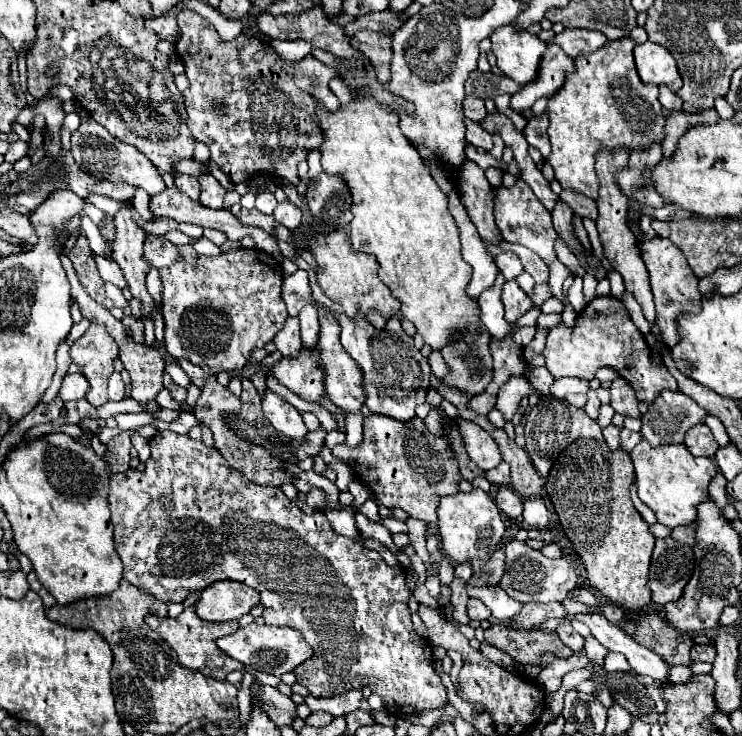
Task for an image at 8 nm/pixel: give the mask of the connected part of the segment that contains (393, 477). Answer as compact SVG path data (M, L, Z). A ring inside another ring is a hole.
M370 414L364 418L360 446L350 448L348 444L338 444L332 448L332 456L352 468L354 480L360 478L376 496L378 504L390 510L402 508L410 518L424 522L436 518L438 498L456 494L458 482L462 480L450 440L428 432L424 420L418 416L410 422L400 422L384 414Z

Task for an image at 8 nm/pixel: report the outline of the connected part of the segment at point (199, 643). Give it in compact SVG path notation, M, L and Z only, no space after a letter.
M194 606L190 608L184 608L184 612L178 616L178 618L156 618L156 616L150 616L146 618L148 626L162 638L170 644L170 648L178 654L178 660L182 666L190 668L190 670L196 670L208 678L216 678L216 680L226 680L226 676L234 670L240 670L244 672L244 666L242 662L236 662L234 658L230 658L228 654L224 654L218 646L216 646L216 640L222 638L222 636L228 636L232 632L236 632L240 628L238 620L230 620L230 622L220 622L220 624L212 624L212 622L202 622L196 614L194 614Z

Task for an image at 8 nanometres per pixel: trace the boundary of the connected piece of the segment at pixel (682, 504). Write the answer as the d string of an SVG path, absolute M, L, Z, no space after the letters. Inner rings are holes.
M648 442L634 446L630 458L636 470L638 496L656 514L658 522L668 528L690 526L696 520L696 506L710 498L708 484L716 476L714 462L710 458L692 456L682 444L652 448Z

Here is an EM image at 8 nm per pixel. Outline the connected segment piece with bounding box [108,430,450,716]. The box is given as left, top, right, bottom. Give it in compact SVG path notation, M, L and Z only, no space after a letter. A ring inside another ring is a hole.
M164 430L164 432L156 432L150 440L150 458L146 460L146 468L142 472L138 470L126 470L120 474L114 474L110 480L110 496L108 496L108 504L112 510L112 524L114 524L114 544L116 544L116 552L120 554L122 562L124 562L124 580L130 582L132 586L144 590L146 594L170 604L170 602L184 602L184 598L196 590L204 590L206 586L210 586L212 582L218 580L236 580L236 582L244 582L250 588L256 588L260 592L260 604L264 606L262 618L266 624L272 626L290 626L294 630L300 630L306 638L306 642L314 648L312 658L298 666L298 670L294 672L298 678L298 684L306 686L310 690L312 696L316 698L330 698L348 690L364 690L370 688L374 694L378 694L388 710L396 710L390 712L394 716L410 716L416 712L424 712L424 710L436 710L436 708L444 708L448 706L448 694L446 694L446 686L442 684L440 676L434 672L434 662L432 662L432 646L428 644L428 640L420 638L414 628L412 628L412 620L410 620L410 610L408 610L408 598L410 598L410 588L406 586L406 572L400 566L388 566L378 552L374 550L366 550L358 540L352 538L344 538L340 534L336 534L330 526L328 526L328 518L324 514L310 514L306 516L306 512L302 512L298 506L294 506L280 488L270 488L270 486L258 486L254 482L250 482L248 478L244 478L242 474L238 474L234 468L230 468L221 454L218 454L216 448L210 448L202 442L192 440L190 436L180 436L176 432Z

